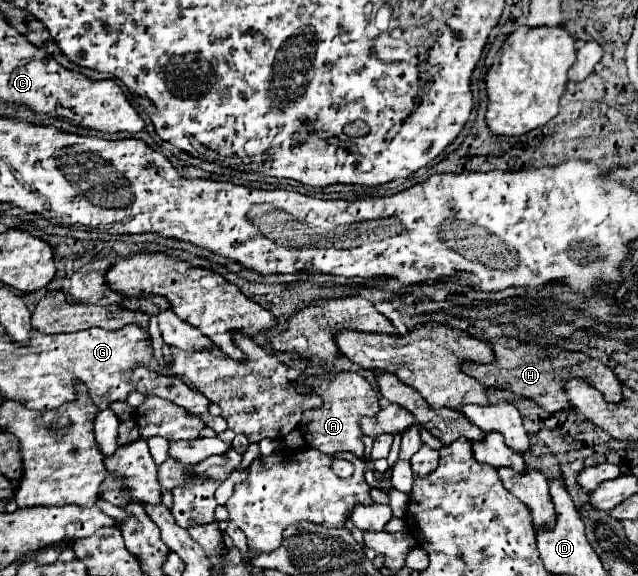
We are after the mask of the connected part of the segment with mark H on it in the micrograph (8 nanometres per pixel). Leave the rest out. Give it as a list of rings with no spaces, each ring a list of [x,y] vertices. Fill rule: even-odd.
[[[498,339],[492,341],[492,349],[496,353],[496,359],[488,365],[482,363],[466,363],[462,365],[464,373],[470,377],[476,377],[478,383],[494,389],[508,389],[516,393],[518,397],[532,399],[538,407],[546,409],[548,413],[558,413],[572,409],[568,395],[564,391],[566,381],[570,379],[584,379],[588,381],[594,389],[598,389],[606,401],[610,403],[620,403],[622,397],[622,385],[612,373],[610,367],[604,363],[590,359],[584,353],[572,353],[562,347],[540,347],[540,345],[528,345],[520,343],[516,339]]]

